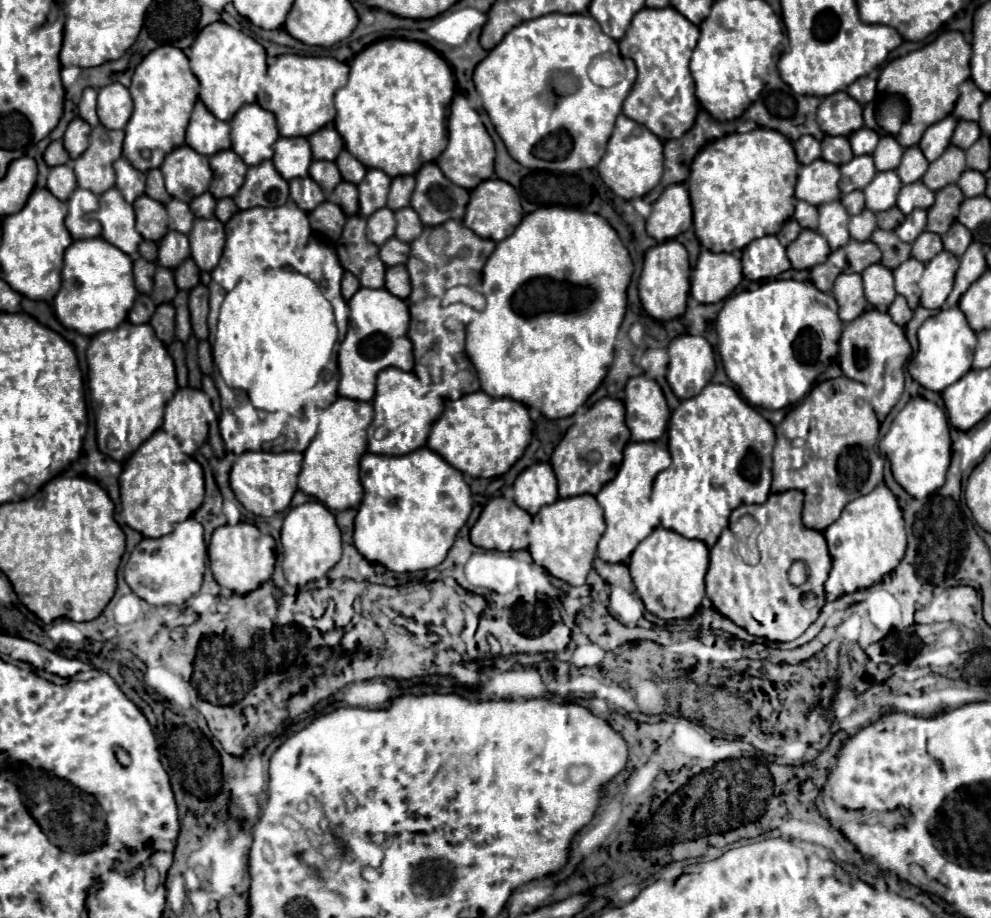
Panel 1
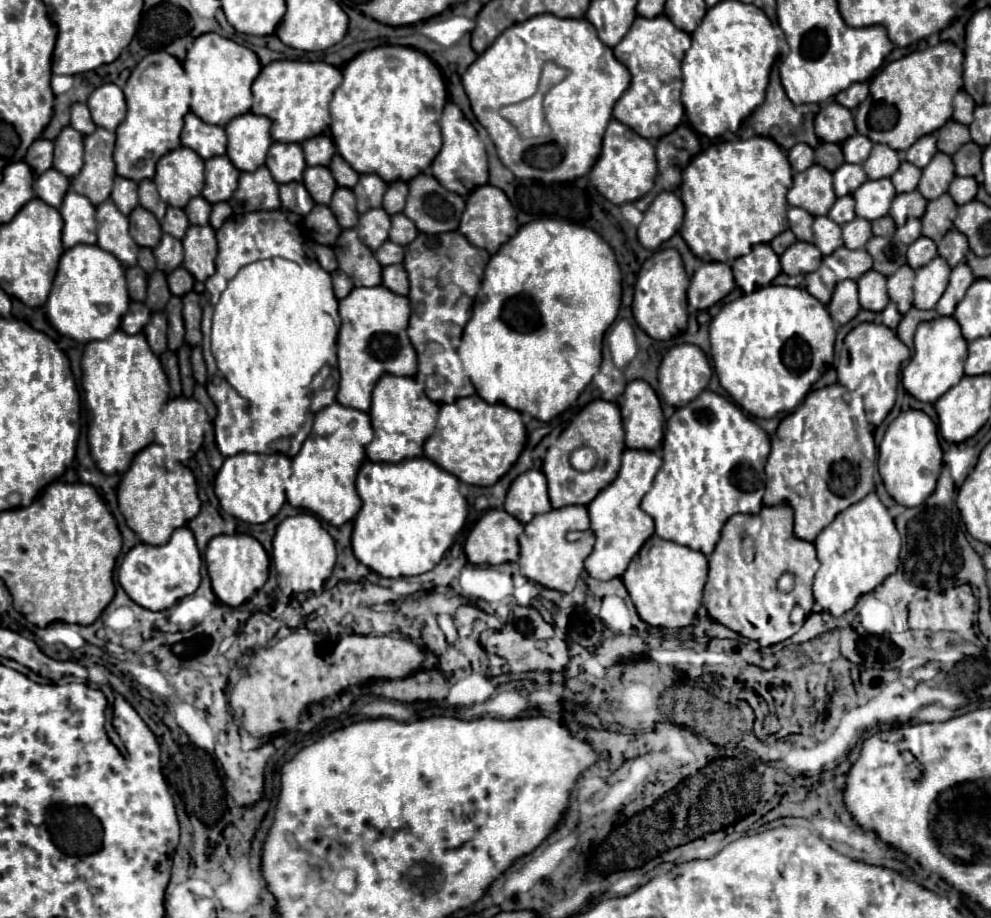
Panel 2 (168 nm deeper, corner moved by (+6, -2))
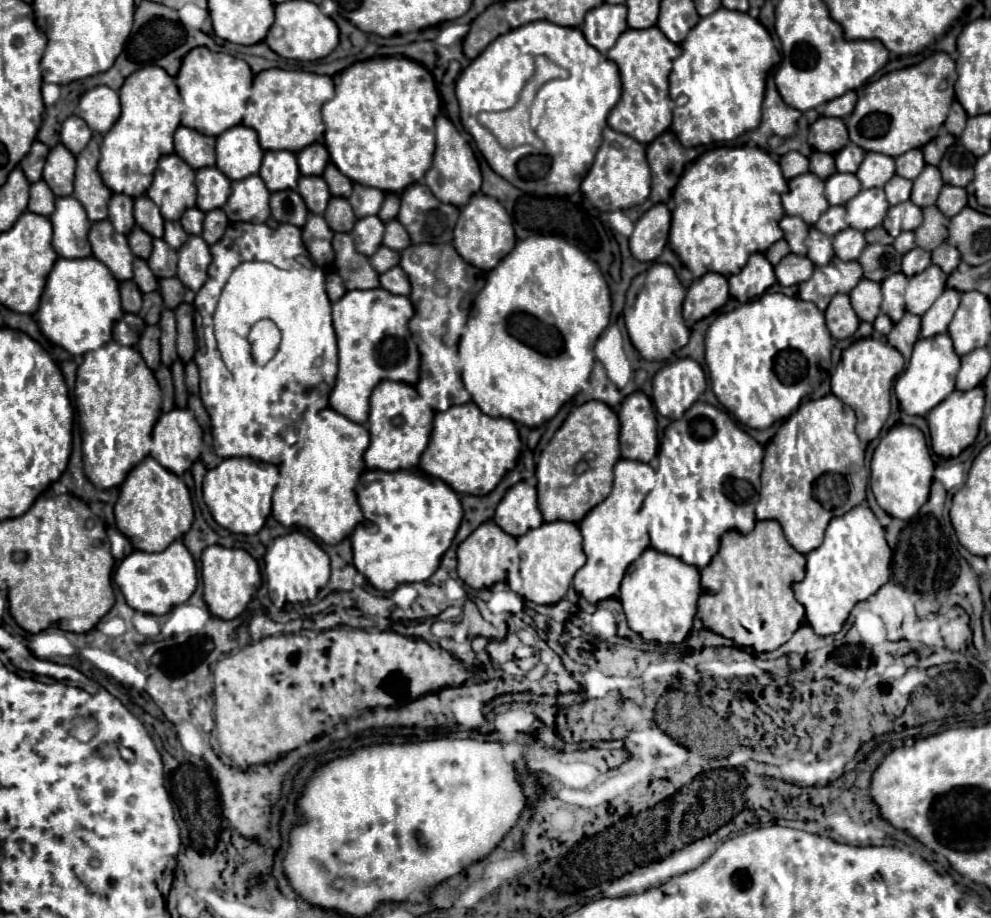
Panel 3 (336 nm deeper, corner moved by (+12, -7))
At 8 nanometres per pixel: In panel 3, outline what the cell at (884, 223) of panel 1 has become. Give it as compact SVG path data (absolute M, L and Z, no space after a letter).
M880 225L880 227L874 227L872 231L866 231L866 241L868 243L892 243L894 237L888 235L888 231Z

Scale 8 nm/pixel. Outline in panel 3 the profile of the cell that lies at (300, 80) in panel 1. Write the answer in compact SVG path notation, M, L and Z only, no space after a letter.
M266 69L254 77L242 123L260 135L260 147L264 147L264 151L284 149L296 153L308 147L308 143L316 143L324 137L324 121L320 109L328 99L332 99L332 95L334 81L328 75Z

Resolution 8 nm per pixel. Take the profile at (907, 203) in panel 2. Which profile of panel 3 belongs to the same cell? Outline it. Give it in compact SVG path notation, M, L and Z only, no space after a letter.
M904 201L888 209L888 215L882 225L892 237L896 237L902 231L914 231L920 223L922 223L922 209L916 207L912 201Z

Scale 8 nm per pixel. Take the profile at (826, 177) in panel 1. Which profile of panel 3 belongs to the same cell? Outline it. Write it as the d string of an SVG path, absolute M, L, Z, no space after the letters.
M804 173L790 179L788 191L782 193L782 205L788 215L798 215L808 225L814 225L830 207L824 197L824 181L814 173Z

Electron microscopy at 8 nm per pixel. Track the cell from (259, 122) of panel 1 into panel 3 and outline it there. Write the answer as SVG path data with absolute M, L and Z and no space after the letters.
M234 125L216 137L216 167L232 181L256 175L262 155L258 135L250 127Z

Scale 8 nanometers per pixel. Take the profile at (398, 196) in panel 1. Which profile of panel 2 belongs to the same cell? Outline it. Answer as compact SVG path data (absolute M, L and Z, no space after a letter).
M392 182L388 186L388 192L386 192L386 198L384 198L384 204L382 208L392 216L392 214L398 214L404 210L406 206L406 196L408 196L408 186L406 182Z

